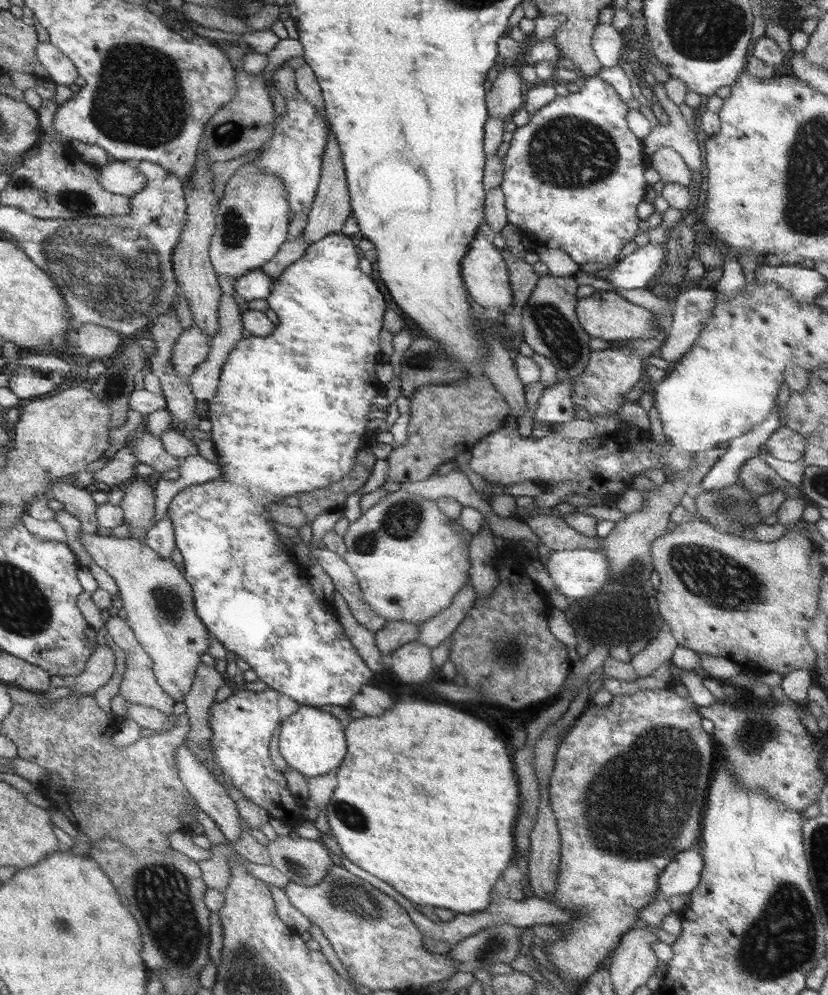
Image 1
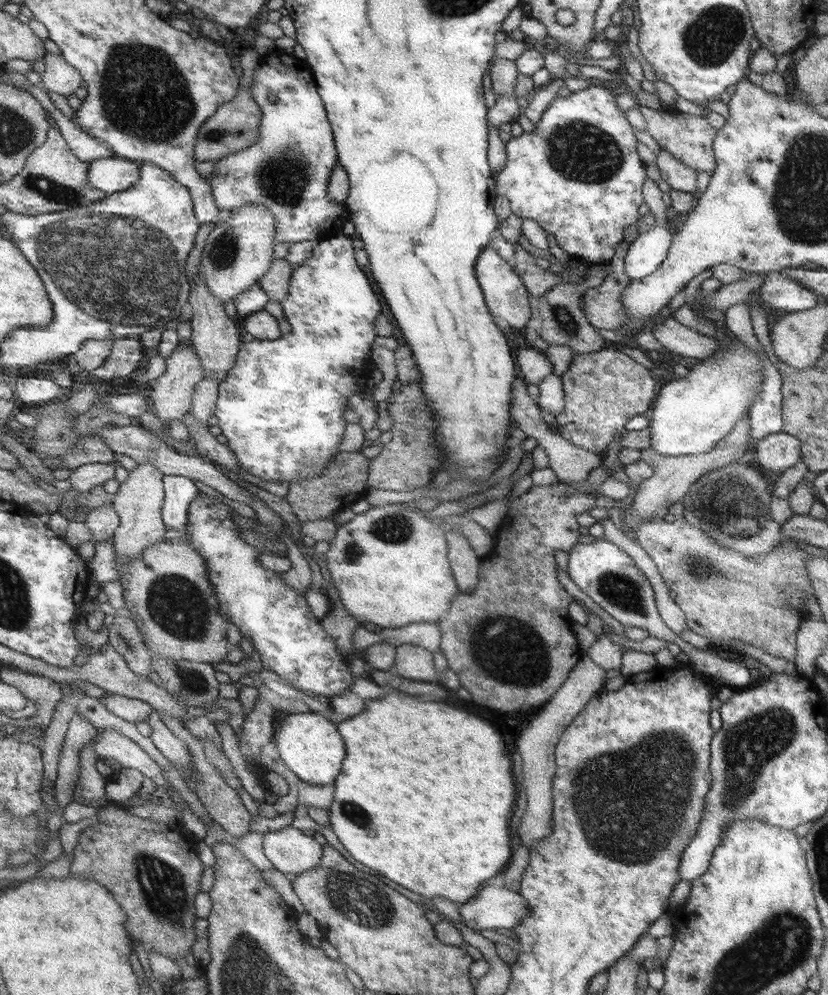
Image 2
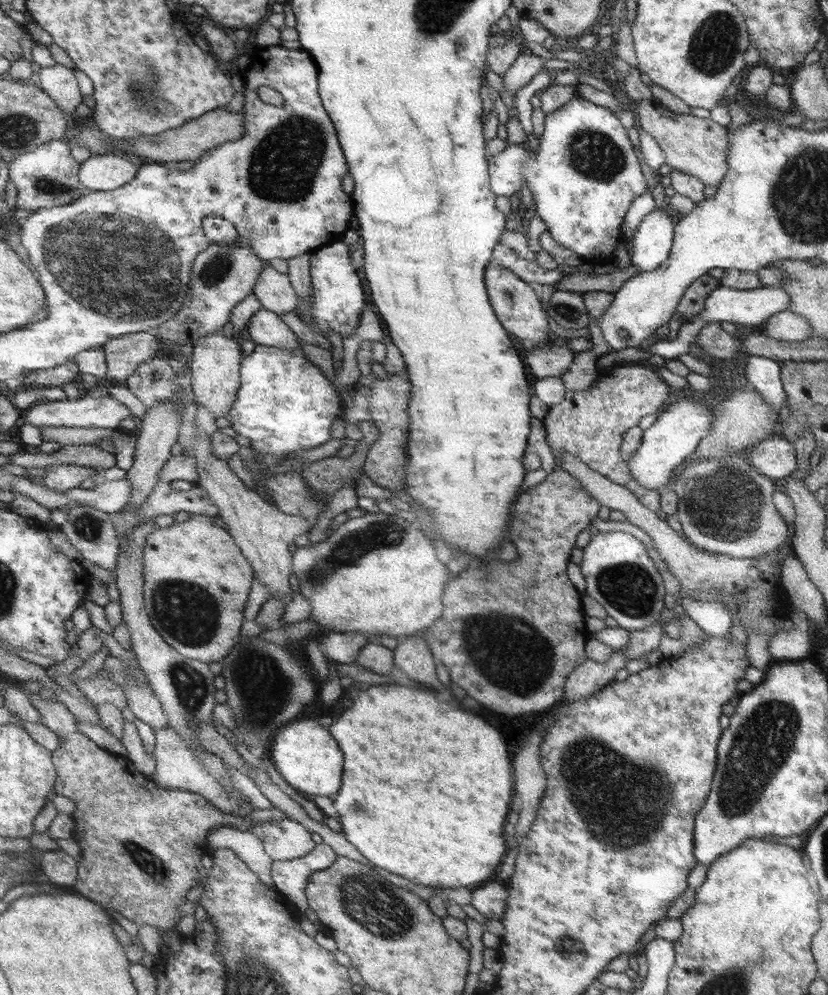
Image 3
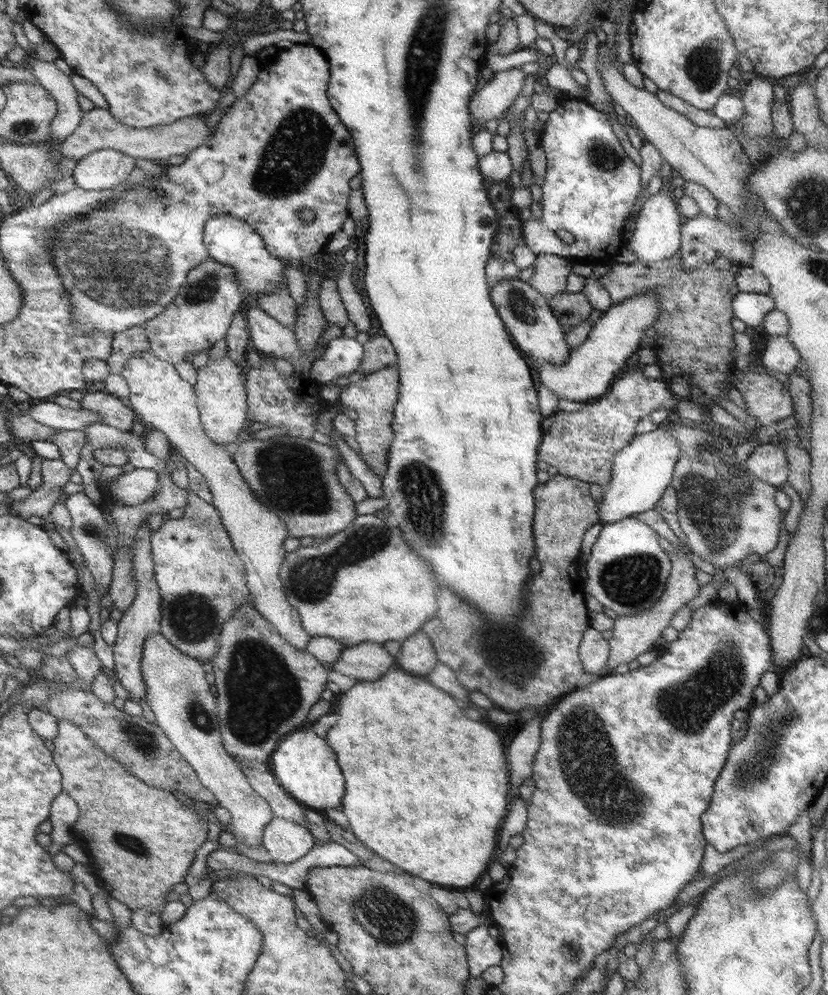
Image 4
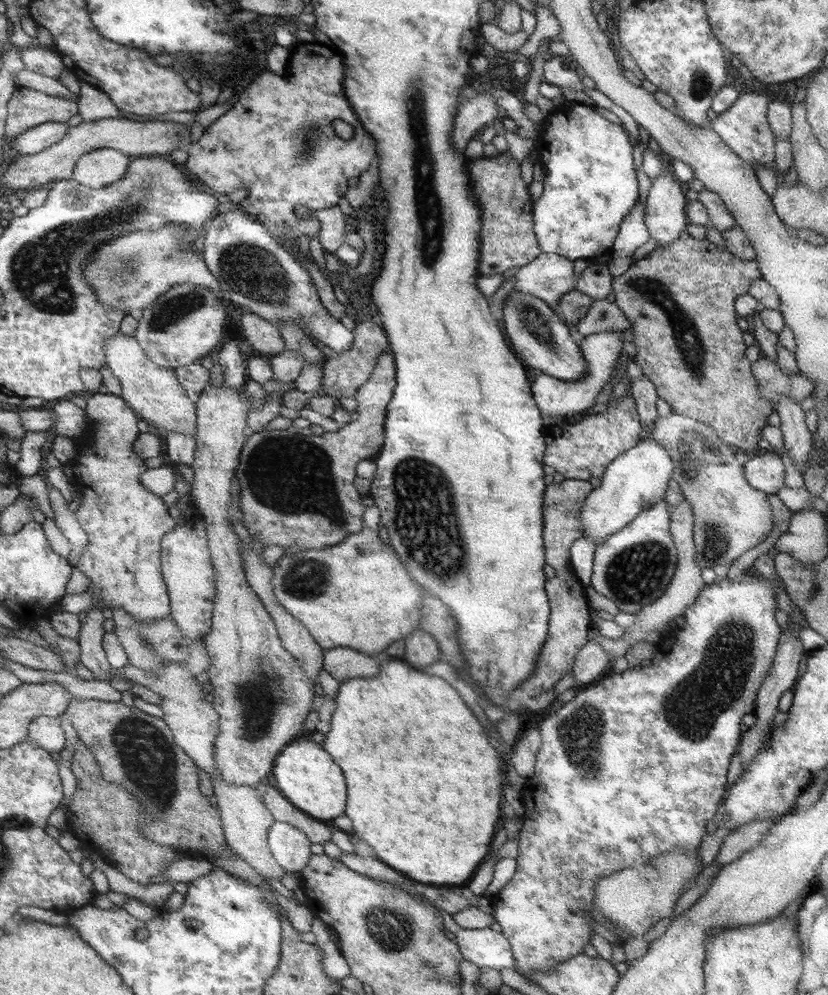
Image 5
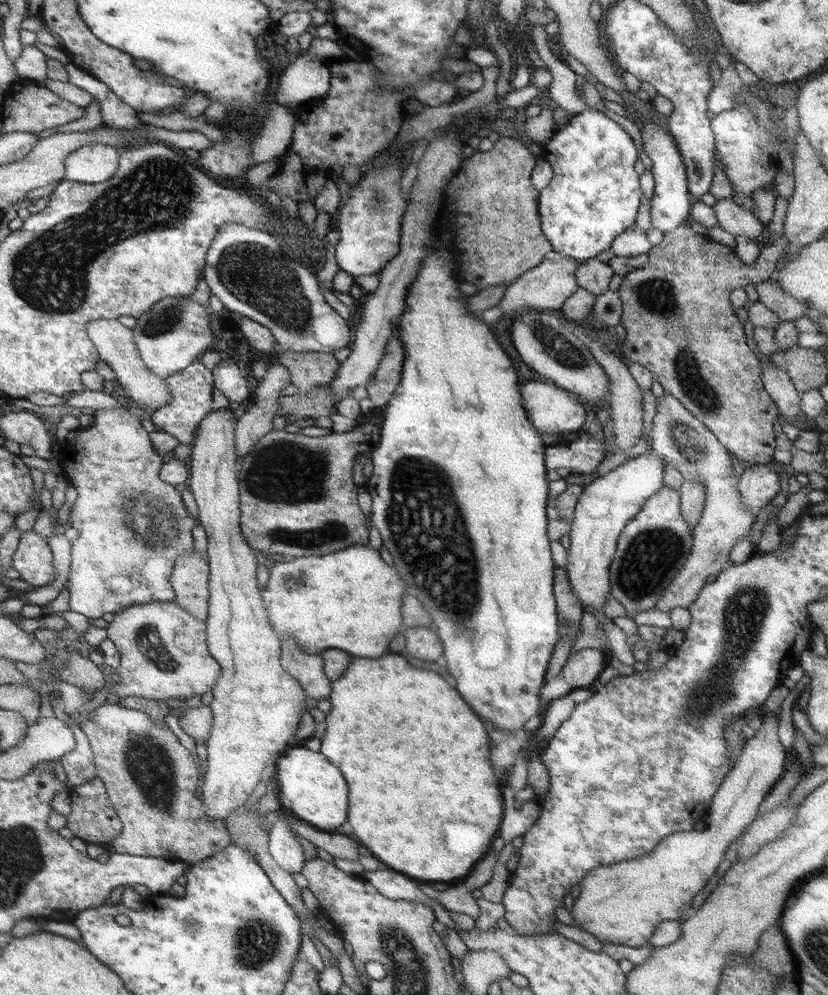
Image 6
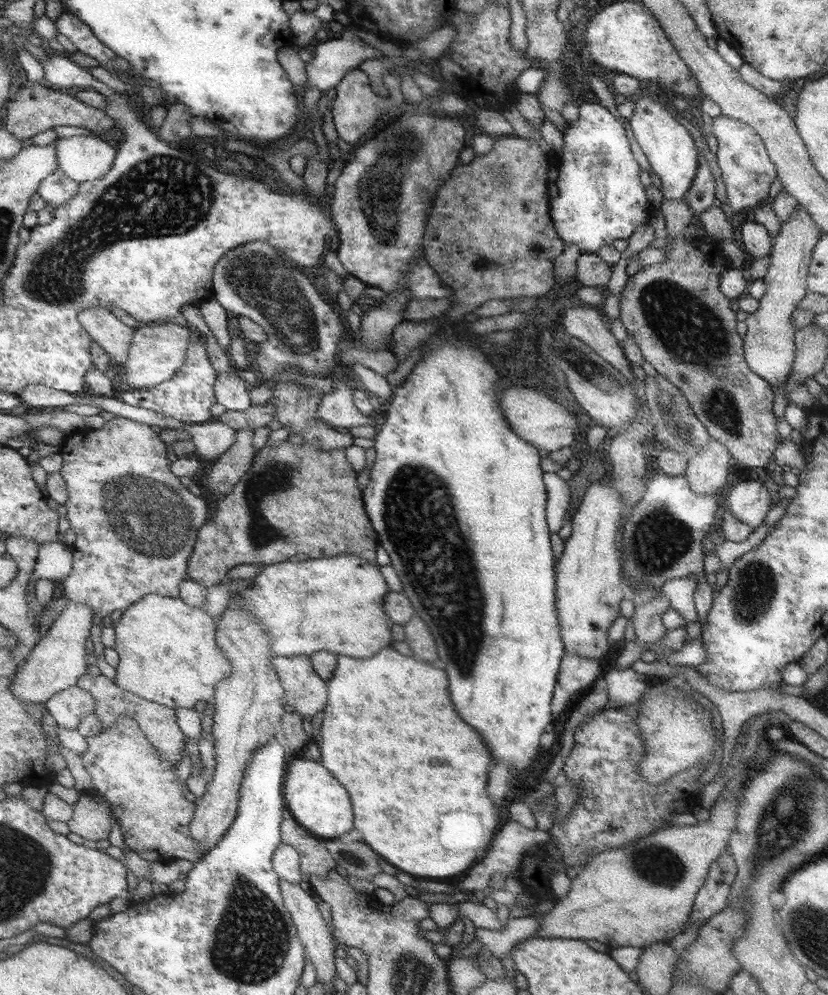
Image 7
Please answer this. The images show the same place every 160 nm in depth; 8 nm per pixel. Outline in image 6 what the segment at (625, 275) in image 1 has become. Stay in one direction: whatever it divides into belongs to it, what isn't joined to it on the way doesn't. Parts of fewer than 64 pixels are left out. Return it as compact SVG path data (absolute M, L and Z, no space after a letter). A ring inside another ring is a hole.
M648 118L642 119L642 124L639 126L642 150L652 162L650 171L654 178L649 210L651 227L663 234L679 228L681 222L689 216L689 206L691 206L690 192L687 192L686 169L683 166L681 154L675 146L674 138L667 134L665 129L665 126L659 128L659 124L650 122Z

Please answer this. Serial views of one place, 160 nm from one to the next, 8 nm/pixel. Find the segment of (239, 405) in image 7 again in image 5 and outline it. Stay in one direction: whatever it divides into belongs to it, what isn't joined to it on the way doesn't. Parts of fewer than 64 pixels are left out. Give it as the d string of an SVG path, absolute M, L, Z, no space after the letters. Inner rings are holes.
M233 340L227 341L215 355L222 370L223 385L233 389L243 388L247 380L246 363L241 359L237 344Z

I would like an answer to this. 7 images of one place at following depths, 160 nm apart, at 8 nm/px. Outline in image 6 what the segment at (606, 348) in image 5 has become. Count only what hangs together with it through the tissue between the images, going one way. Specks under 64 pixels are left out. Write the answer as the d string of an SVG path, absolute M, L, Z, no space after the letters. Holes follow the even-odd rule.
M530 381L523 384L522 402L528 419L541 434L556 434L559 437L563 432L579 430L579 426L585 422L585 410L577 404L577 398L571 396L571 392L565 392L561 387L548 381Z

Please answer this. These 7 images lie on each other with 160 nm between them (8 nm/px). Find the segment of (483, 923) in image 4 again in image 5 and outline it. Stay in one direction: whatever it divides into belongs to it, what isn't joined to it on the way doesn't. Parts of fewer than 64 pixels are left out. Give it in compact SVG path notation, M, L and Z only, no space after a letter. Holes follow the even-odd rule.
M436 909L446 920L447 930L450 930L451 934L455 936L455 942L458 942L463 959L473 963L479 970L489 968L493 970L511 968L514 970L515 961L513 961L508 940L499 932L489 928L465 930L455 924L450 914Z

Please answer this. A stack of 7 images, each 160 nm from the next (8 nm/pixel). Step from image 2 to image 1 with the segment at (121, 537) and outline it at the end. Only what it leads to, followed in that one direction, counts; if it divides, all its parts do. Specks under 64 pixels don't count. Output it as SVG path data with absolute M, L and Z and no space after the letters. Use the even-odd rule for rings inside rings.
M135 478L129 482L120 506L132 532L127 536L146 542L147 531L155 524L155 492L153 486Z

